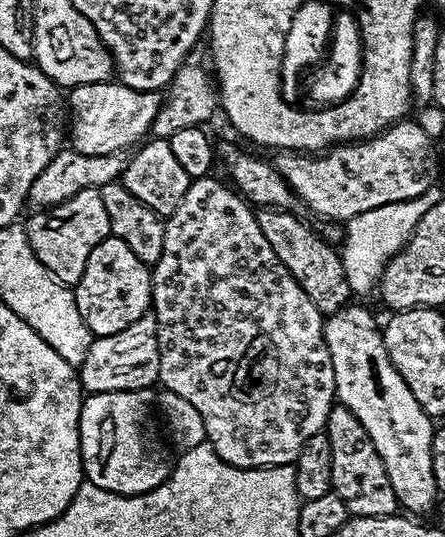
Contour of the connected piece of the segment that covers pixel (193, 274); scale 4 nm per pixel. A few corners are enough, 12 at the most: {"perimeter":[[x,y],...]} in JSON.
{"perimeter":[[192,179],[151,268],[159,382],[223,461],[296,463],[325,318],[236,189]]}

